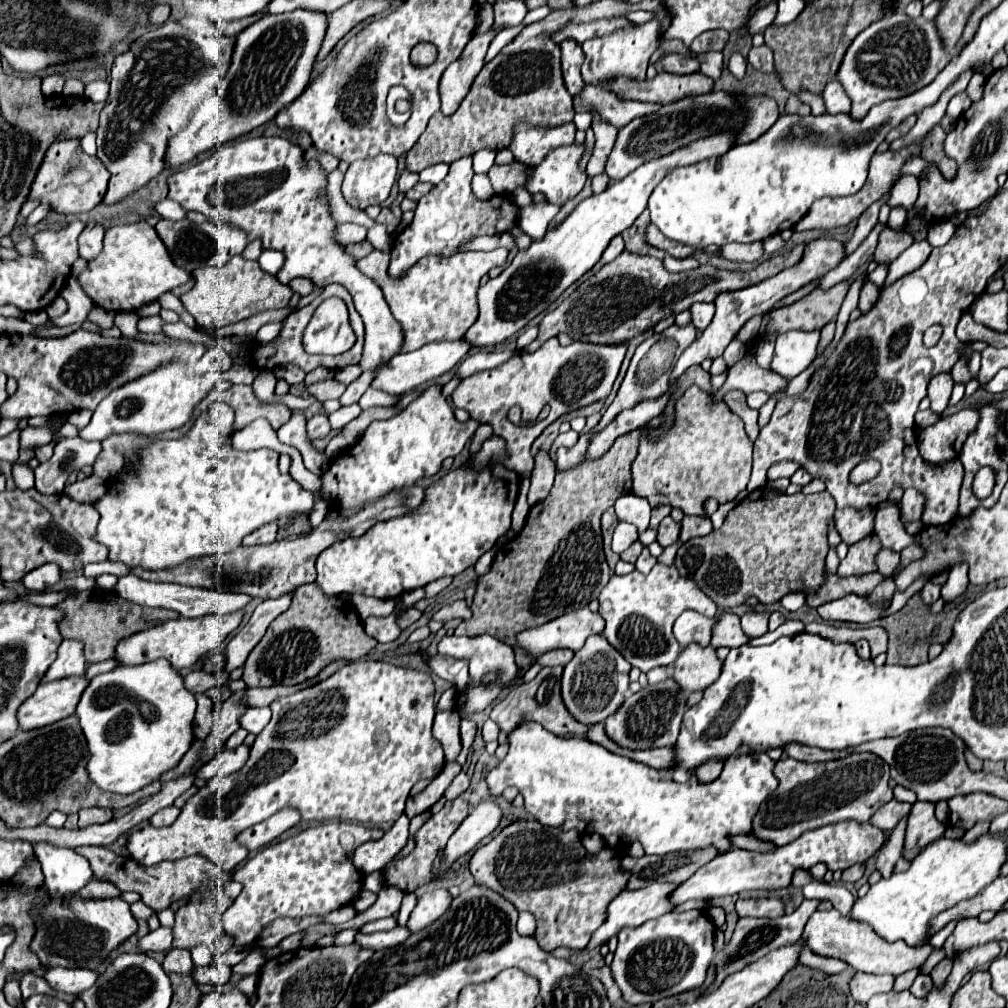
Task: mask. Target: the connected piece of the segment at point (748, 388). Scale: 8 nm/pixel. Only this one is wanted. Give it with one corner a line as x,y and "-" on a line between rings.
744,356
740,362
736,362
732,368
728,368
726,382
712,394
714,402
722,402
724,394
730,390
742,390
744,394
750,394
754,390
762,390
766,394
774,394
786,386
786,380
776,376
770,370
764,370
756,364
754,356

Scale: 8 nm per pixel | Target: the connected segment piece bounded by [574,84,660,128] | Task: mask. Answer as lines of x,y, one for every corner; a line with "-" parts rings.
584,86
582,92
574,96
574,110
576,112
588,112
590,116
600,116
608,120
608,124
614,124
616,128
622,128
630,120
638,116
646,116
656,112
660,106
646,104
646,102
628,102
620,100
618,96
612,96
610,92
602,90
600,86

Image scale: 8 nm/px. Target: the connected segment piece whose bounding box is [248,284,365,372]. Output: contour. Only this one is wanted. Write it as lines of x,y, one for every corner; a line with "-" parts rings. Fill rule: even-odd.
328,284
328,286
324,288
324,292
322,292
314,302
310,302
308,306
304,306
304,308
292,312
290,316
286,316
286,318
282,320
282,330
280,330
280,334
278,334
274,340
270,340
270,342
256,342
256,340
254,340
254,342
250,344
250,346
252,346
252,360
248,360
248,364
250,364
252,368
256,368
256,370
274,370
274,368
284,366
284,364
294,364
294,366
302,368
304,372
310,372
310,370
314,370
314,368
318,368
318,366
326,366
326,368
336,368
336,370
340,370
340,368
346,368
346,366
350,366
350,364
358,364
358,362
360,362
360,354
363,352
364,335
365,329
362,318
355,309
352,296
348,294
348,290
346,290
342,284
-
330,296
340,296
340,298
344,298
344,302
346,302
346,306
348,306
351,326
354,328
354,332
356,332
356,346
352,346
348,352
344,352
344,354
340,354
340,356
314,356
314,354
306,354
304,348
302,348
304,328
308,326
308,320
312,318
312,312
320,306
320,302
324,302
324,300
330,298

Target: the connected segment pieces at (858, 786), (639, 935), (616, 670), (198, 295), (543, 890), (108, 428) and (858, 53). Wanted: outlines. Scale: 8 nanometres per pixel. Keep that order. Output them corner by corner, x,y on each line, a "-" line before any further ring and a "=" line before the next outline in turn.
872,752
850,754
828,762
798,762
792,758
782,758
776,764
776,776
780,784
760,806
754,816
752,830
756,838
772,840
776,846
784,846
800,838
806,830
826,824
842,820
868,822
882,804
892,800
892,788
888,786
888,764
=
702,910
664,914
644,922
640,928
618,932
618,948
610,964
614,982
628,1004
652,1004
656,1000
700,988
714,958
714,926
=
590,636
586,644
574,654
574,658
564,666
562,700
568,712
586,726
604,722
626,700
630,668
632,666
628,660
624,660
624,656
620,656
620,652
616,652
616,648
612,648
604,636
=
232,256
232,260
220,268
196,268
194,288
180,296
186,312
196,318
196,324
202,328
222,328
226,324
234,324
248,316
254,316
262,310
284,308
292,296
290,286
280,284
274,274
264,272
258,262
246,260
242,256
=
518,820
500,830
488,844
480,846
470,860
470,872
474,882
500,892
506,900
510,900
518,910
530,910
536,916
536,932
534,938
542,950
552,950
558,946
566,946
572,950
582,950
590,936
604,922
606,906
612,898
624,890
628,874
620,870
620,854
612,848
604,848
598,854
588,854
580,844
580,834
576,830
552,830
544,828
536,820
=
170,362
146,376
140,376
138,380
124,384
122,388
106,396
94,410
90,424
82,428
82,436
86,440
104,440
108,436
126,434
126,432
138,434
138,436
140,434
154,436
166,430
182,428
184,424
190,422
196,404
206,394
208,394
208,388
202,382
186,376
186,364
=
894,12
870,24
854,38
844,54
840,72
836,72
836,80
840,80
846,94
852,98
852,118
864,118
874,104
902,98
930,84
950,58
952,52
948,54
944,50
934,22
922,16
910,18
904,12

